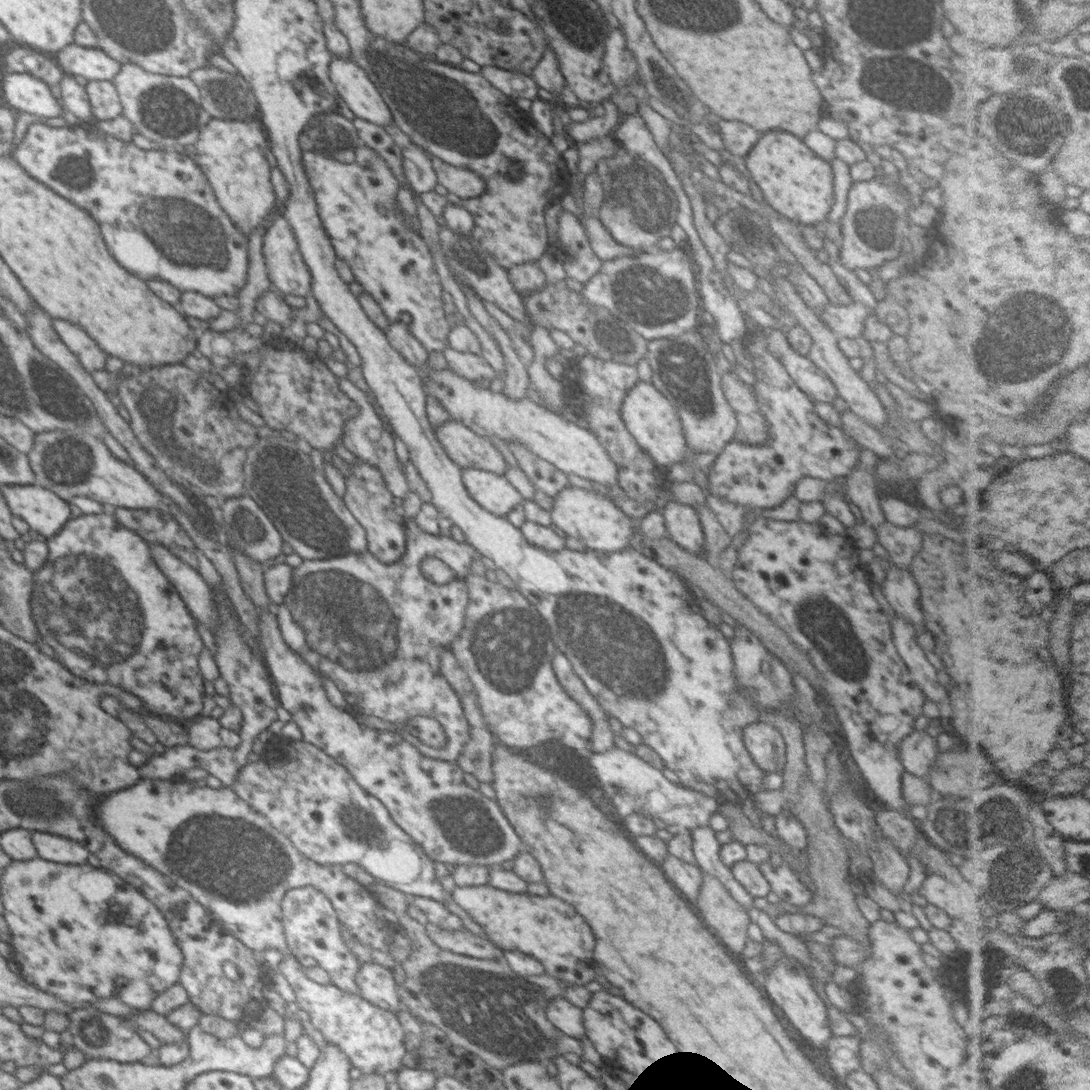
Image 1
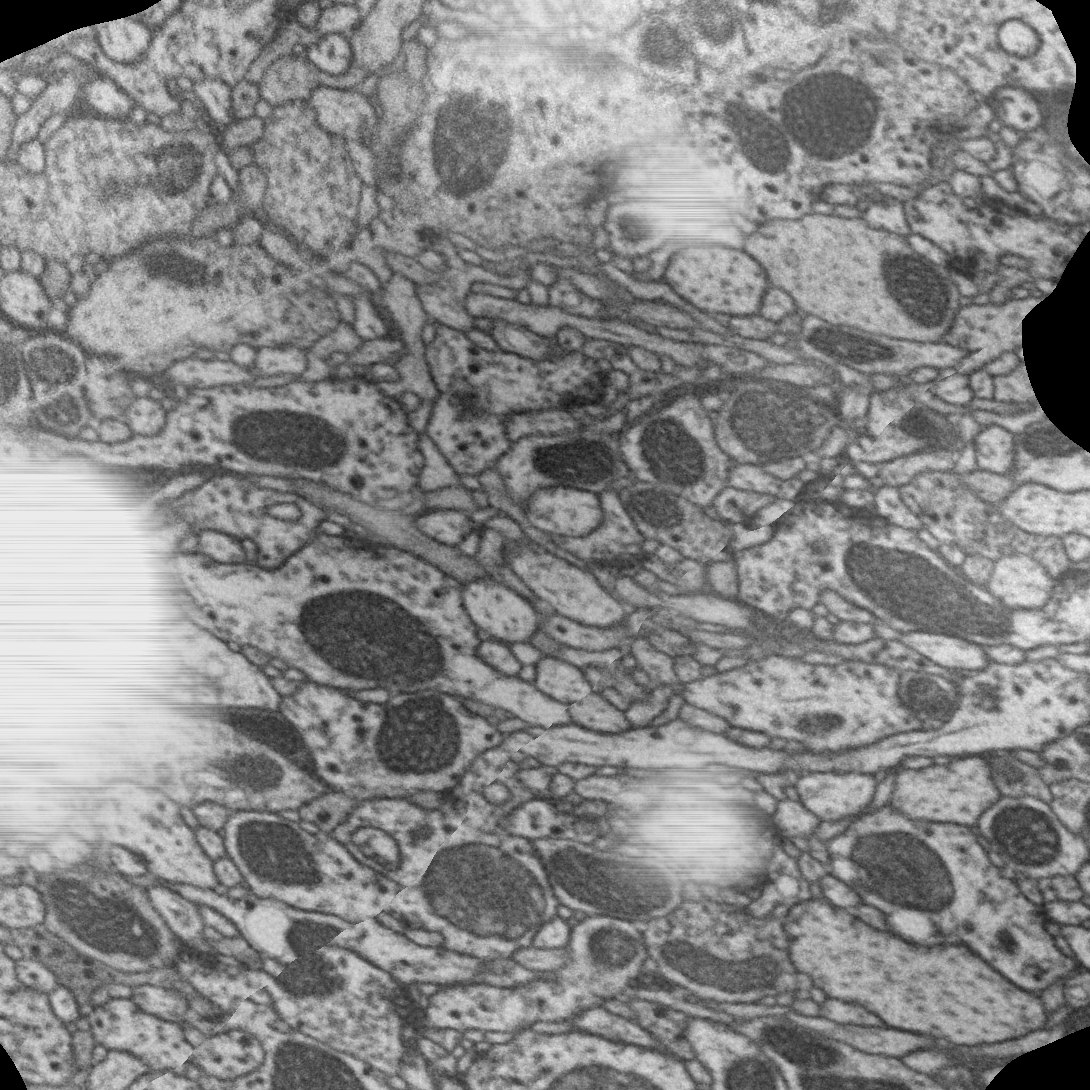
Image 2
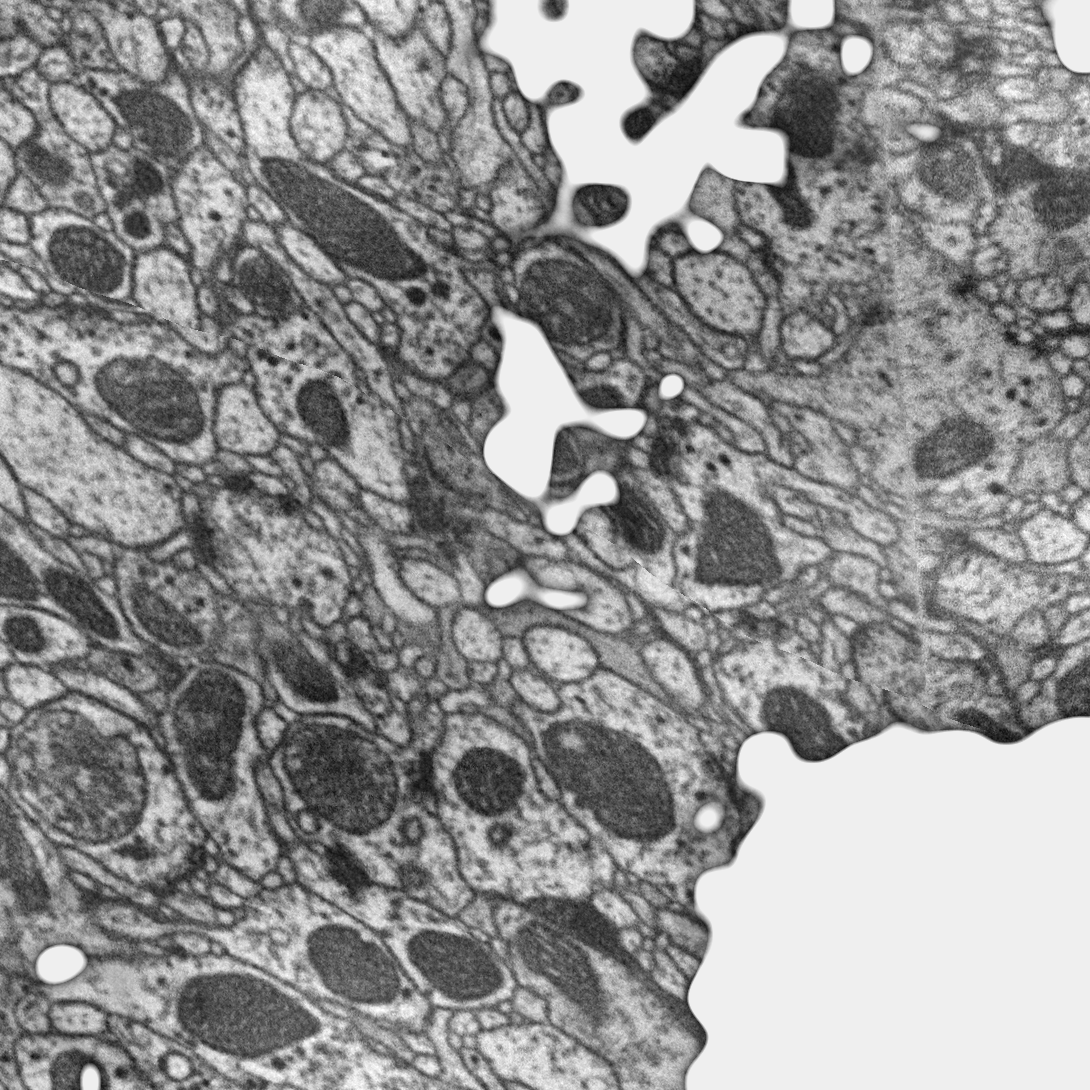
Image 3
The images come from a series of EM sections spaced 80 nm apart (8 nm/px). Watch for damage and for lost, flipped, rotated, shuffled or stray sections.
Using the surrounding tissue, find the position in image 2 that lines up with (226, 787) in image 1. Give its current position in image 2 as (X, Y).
(388, 1073)

